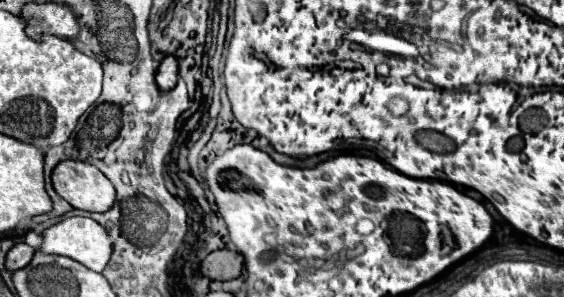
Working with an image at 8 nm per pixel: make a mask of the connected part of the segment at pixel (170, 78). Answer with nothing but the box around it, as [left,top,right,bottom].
[156,56,178,92]

